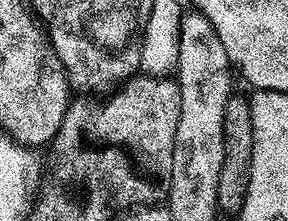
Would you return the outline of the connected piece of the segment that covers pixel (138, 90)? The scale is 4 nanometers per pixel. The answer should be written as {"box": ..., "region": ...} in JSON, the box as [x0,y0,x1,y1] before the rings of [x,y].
{"box":[56,75,180,157],"region":[[[133,75],[113,92],[116,101],[97,108],[90,103],[77,103],[68,113],[63,134],[56,141],[57,152],[62,157],[72,157],[80,147],[81,133],[92,132],[94,136],[106,136],[107,141],[128,141],[146,157],[168,157],[174,155],[174,131],[178,131],[180,114],[180,87],[171,76],[153,77]]]}

